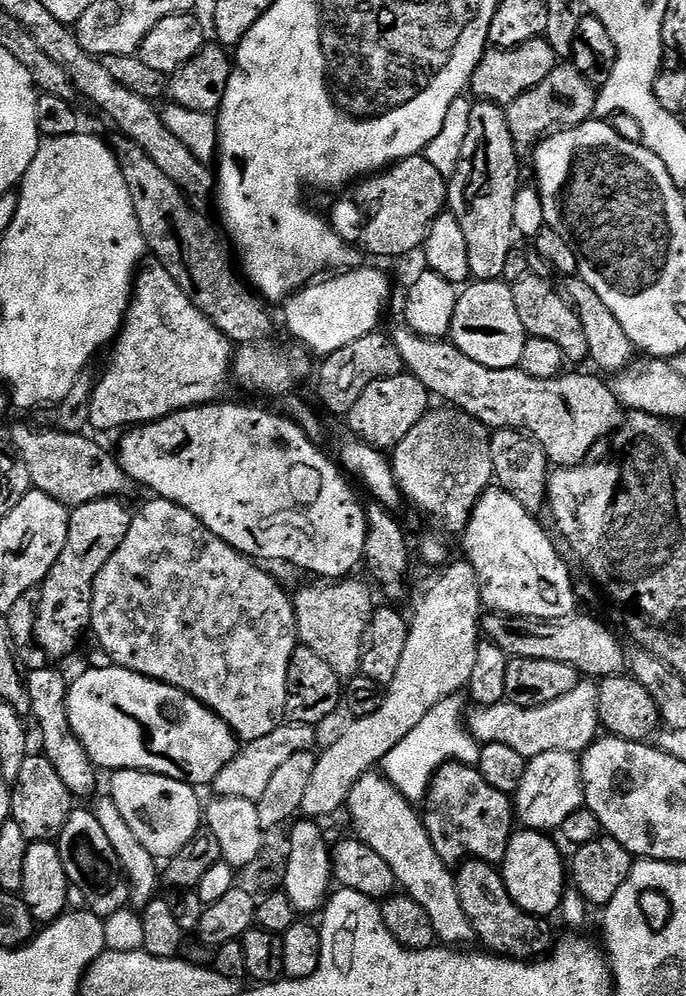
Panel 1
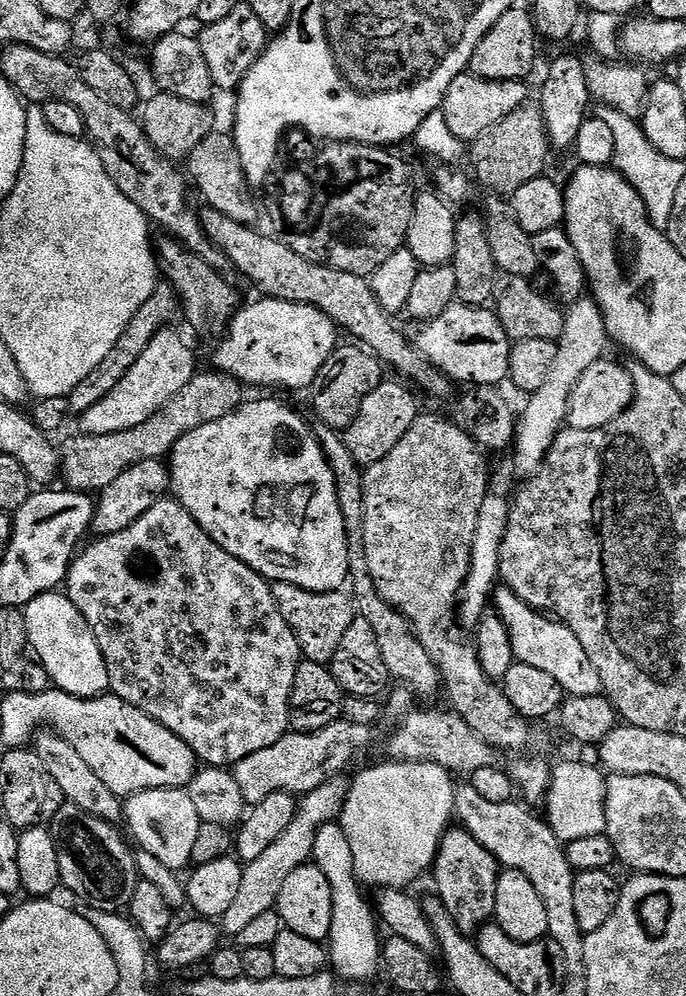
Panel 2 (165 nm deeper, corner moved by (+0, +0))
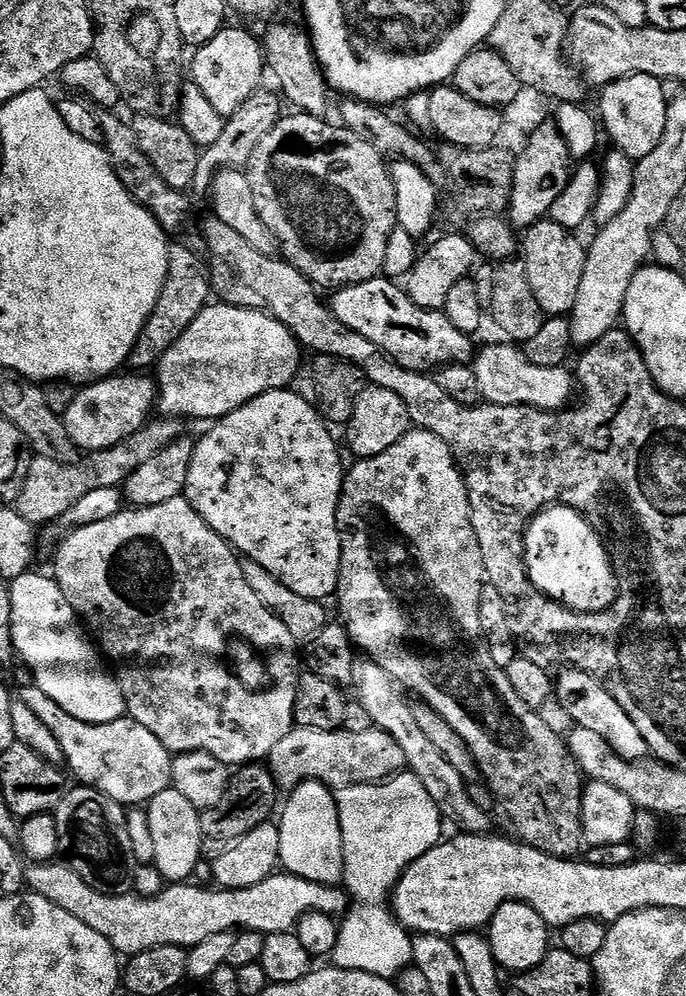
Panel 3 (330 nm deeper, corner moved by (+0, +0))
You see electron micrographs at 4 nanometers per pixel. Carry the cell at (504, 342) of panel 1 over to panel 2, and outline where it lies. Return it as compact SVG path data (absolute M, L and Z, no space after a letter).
M457 302L438 314L438 318L421 323L419 328L420 333L414 336L416 349L449 380L461 380L464 386L500 386L508 380L513 341L509 340L495 311L487 307L471 308L469 304Z

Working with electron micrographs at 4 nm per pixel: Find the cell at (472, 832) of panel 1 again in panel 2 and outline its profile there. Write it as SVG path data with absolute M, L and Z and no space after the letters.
M452 826L444 833L434 861L435 895L446 906L450 918L454 918L454 926L458 926L462 935L472 936L495 917L494 898L498 894L501 871L501 865L492 857L490 850L486 850L478 838L471 836L467 828Z

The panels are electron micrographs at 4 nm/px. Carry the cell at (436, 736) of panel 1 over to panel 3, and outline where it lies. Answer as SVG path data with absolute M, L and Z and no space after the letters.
M404 770L399 774L383 781L372 792L376 800L384 800L384 812L392 816L389 828L368 828L368 784L355 784L352 788L342 788L335 793L340 825L342 826L342 842L344 843L344 879L343 887L355 903L350 911L339 921L338 942L334 946L330 960L335 967L342 970L358 970L366 974L374 974L383 980L392 980L400 975L403 968L412 964L412 941L408 929L396 921L389 907L390 897L400 881L400 876L414 861L422 858L432 847L441 843L440 824L442 817L438 806L434 806L434 798L426 794L426 786L411 771Z

